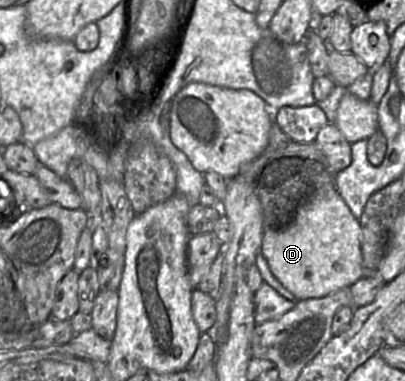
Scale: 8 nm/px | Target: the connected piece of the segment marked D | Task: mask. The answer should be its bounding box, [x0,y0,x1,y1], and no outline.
[261,182,364,300]

